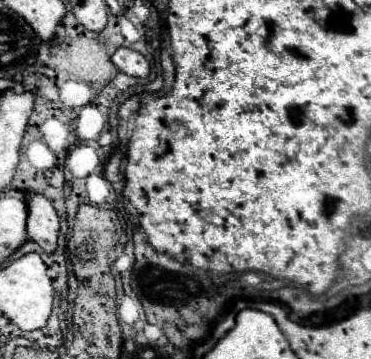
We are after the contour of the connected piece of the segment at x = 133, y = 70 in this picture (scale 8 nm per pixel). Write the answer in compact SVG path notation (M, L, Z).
M119 47L113 53L111 61L125 75L131 75L131 77L147 77L149 75L149 63L147 63L147 59L141 53L133 51L133 49Z

